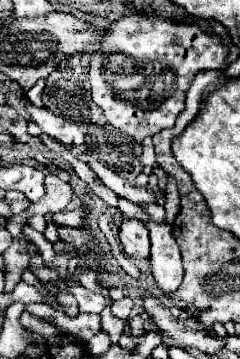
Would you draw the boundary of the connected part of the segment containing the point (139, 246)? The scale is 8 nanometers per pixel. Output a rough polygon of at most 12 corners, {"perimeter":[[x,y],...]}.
{"perimeter":[[124,219],[120,241],[136,261],[150,259],[148,229],[136,219]]}

